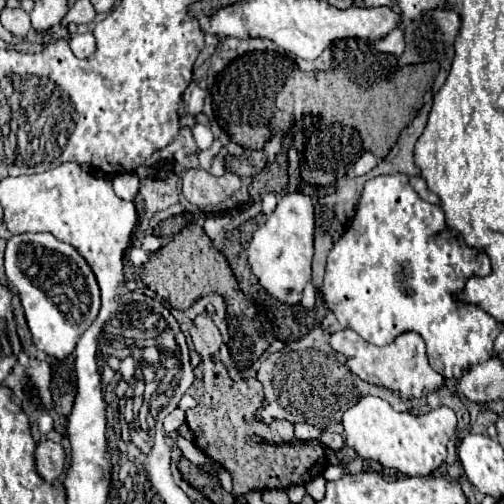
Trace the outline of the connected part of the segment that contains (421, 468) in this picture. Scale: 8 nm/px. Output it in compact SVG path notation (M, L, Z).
M367 395L343 413L341 423L345 427L345 445L355 449L357 455L379 461L383 467L397 469L409 477L417 477L437 471L445 461L447 441L455 433L457 417L449 407L437 407L423 415L413 415L409 411L399 413L385 399Z

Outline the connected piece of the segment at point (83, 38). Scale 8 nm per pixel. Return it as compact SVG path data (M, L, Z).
M75 33L71 39L69 39L69 45L71 45L71 51L75 57L79 59L87 59L93 55L95 51L95 39L93 39L93 33Z

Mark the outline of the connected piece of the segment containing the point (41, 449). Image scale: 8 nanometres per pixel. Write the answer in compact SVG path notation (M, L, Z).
M43 439L35 447L35 467L43 481L53 483L65 467L65 451L59 443L51 439Z

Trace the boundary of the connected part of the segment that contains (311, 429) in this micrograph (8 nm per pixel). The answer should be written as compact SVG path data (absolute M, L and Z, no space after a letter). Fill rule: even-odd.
M309 423L295 425L295 437L299 441L313 441L313 439L319 439L319 435L321 435L321 431L315 425L309 425Z

